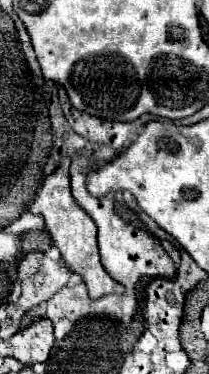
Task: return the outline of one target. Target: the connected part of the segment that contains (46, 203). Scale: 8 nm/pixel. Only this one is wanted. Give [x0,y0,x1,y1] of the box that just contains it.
[29,158,125,298]

